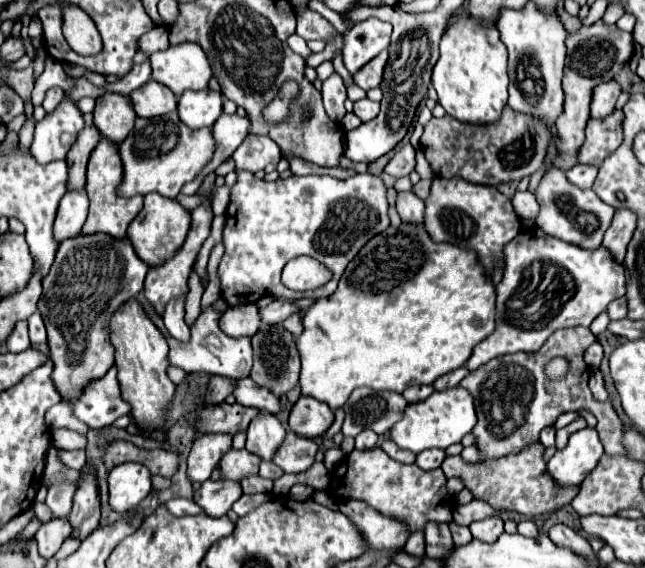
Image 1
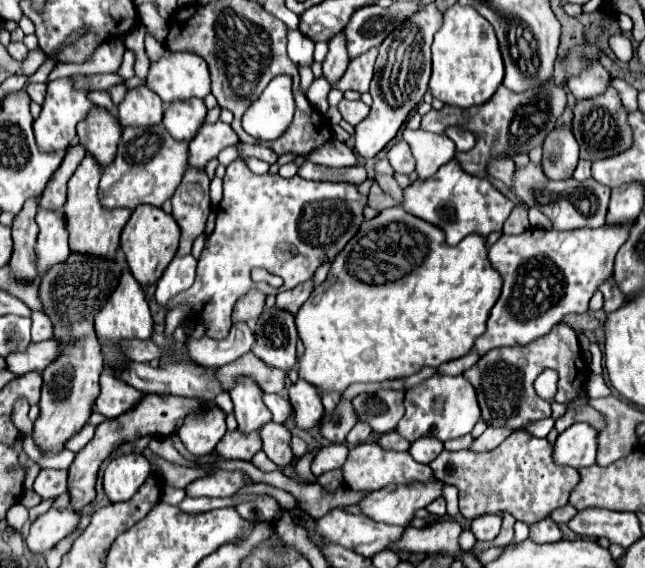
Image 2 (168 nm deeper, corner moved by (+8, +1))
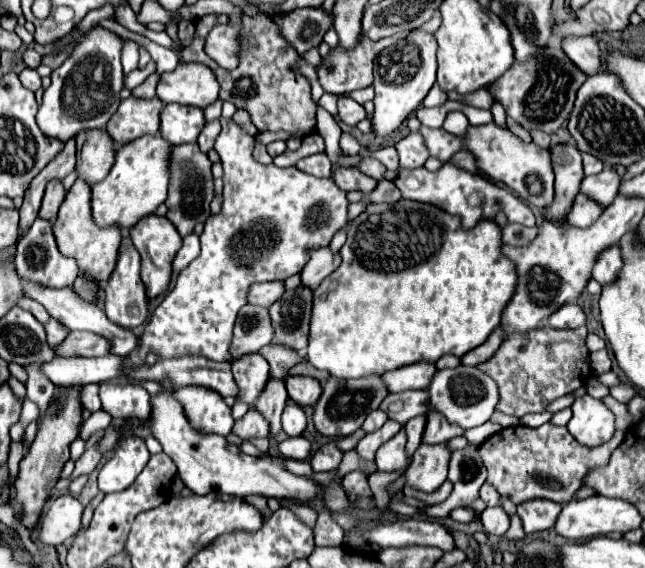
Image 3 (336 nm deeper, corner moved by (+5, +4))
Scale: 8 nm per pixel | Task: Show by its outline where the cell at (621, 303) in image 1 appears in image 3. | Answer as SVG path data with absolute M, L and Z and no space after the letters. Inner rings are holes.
M611 246L611 248L605 248L597 260L595 260L595 266L593 266L593 278L599 282L599 284L609 284L615 280L615 276L619 274L623 266L623 260L621 260L621 250L617 246Z

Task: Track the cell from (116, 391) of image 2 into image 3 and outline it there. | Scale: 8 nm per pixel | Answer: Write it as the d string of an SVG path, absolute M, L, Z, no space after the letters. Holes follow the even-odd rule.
M101 382L99 396L103 410L107 410L113 418L143 422L151 414L149 392L141 386L113 386Z

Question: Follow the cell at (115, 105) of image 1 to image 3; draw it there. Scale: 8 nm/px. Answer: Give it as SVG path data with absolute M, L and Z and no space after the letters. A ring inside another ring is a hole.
M87 130L77 136L77 178L87 184L101 182L115 160L113 140L105 130Z

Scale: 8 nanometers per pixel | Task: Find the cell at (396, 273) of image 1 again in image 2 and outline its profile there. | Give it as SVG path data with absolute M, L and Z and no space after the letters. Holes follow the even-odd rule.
M402 207L384 209L378 217L364 221L360 225L360 231L356 233L356 239L352 239L352 243L348 243L348 247L344 247L344 251L332 261L326 281L312 291L308 301L296 313L296 329L304 343L304 353L298 359L300 379L314 385L320 393L330 393L330 391L342 393L346 387L350 387L354 383L382 383L382 381L406 379L406 377L418 373L422 367L438 367L442 363L460 359L466 353L470 353L474 339L486 331L486 321L488 321L490 309L494 307L496 299L500 297L500 275L488 263L486 253L488 253L488 249L484 245L484 239L480 239L480 235L470 235L468 239L462 239L458 245L450 247L450 245L446 245L444 233L438 227L432 227L430 223L416 219L414 215L406 213Z

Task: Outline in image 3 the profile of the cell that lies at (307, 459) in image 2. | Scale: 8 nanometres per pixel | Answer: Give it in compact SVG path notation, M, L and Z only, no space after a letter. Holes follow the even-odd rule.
M362 429L357 430L355 433L336 439L337 447L343 452L347 452L355 448L357 442L365 436L365 432Z

